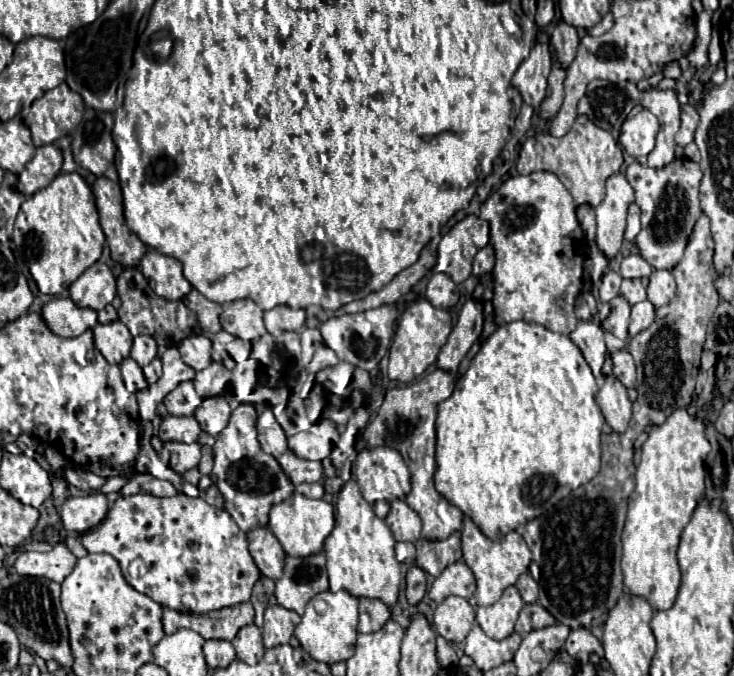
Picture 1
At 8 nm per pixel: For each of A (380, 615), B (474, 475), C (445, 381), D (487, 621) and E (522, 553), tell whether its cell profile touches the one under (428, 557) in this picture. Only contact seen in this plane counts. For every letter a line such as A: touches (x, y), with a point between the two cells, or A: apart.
A: apart
B: apart
C: touches (439, 539)
D: apart
E: touches (460, 545)

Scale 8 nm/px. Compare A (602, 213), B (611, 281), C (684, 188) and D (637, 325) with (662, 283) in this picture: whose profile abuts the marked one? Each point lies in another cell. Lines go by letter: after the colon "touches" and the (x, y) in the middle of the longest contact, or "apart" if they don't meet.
A: apart
B: apart
C: touches (663, 269)
D: touches (651, 302)

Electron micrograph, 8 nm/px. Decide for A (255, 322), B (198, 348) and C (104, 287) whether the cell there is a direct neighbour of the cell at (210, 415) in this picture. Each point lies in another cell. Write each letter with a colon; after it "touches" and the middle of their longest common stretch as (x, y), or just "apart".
A: apart
B: apart
C: apart

